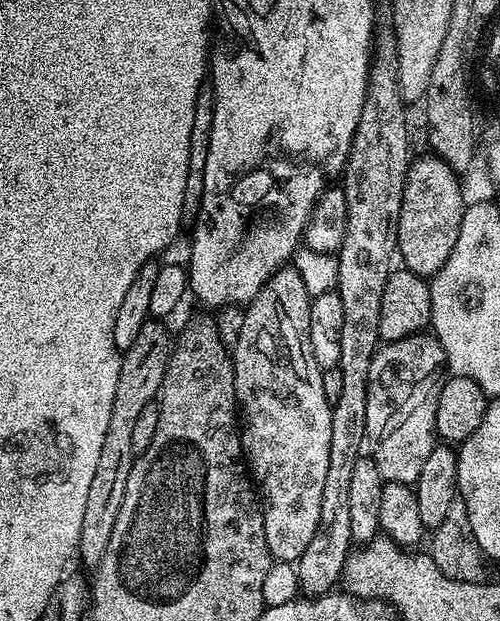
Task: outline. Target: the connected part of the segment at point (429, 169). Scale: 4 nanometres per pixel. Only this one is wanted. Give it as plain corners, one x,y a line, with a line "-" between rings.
425,153
413,160
406,175
404,197
398,218
397,254
403,259
405,270
423,277
432,277
452,257
456,237
460,237
460,221
464,204
459,177
449,165
433,153

